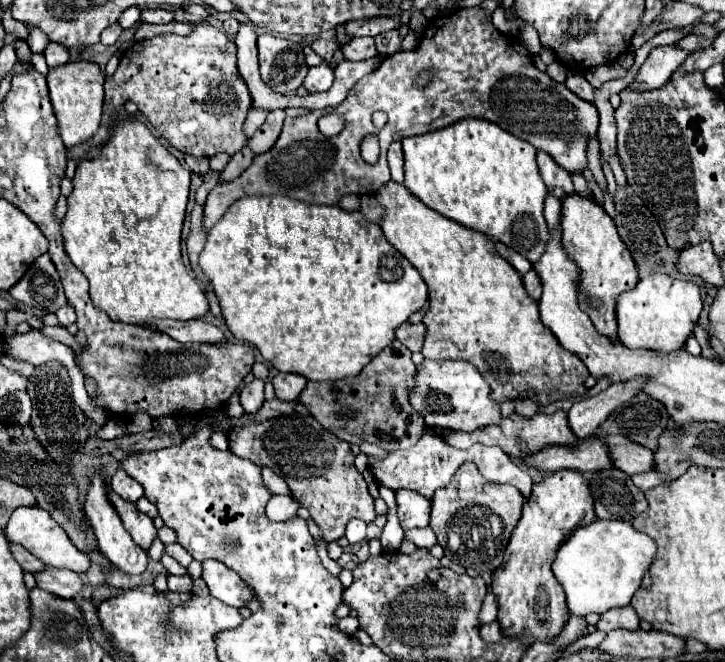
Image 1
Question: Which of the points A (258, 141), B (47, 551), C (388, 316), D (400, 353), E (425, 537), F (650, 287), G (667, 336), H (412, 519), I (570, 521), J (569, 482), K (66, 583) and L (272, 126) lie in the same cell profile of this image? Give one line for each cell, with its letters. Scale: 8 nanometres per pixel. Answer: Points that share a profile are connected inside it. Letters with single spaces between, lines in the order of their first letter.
A L
B
C
D
E
F G
H
I J
K

